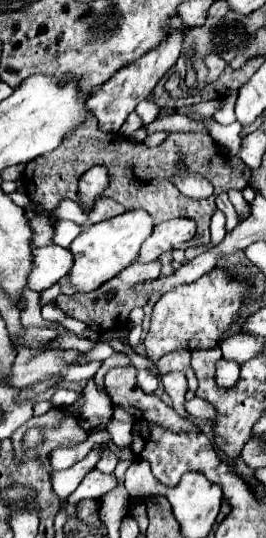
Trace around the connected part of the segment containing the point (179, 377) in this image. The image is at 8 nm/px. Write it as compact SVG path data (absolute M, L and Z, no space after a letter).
M170 372L170 374L162 376L162 384L164 384L166 394L172 400L172 408L176 410L176 414L180 414L182 418L188 418L190 414L184 408L184 404L186 404L184 396L186 396L186 390L188 390L186 376L182 372Z

